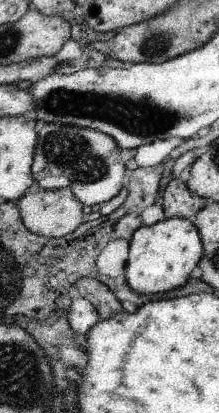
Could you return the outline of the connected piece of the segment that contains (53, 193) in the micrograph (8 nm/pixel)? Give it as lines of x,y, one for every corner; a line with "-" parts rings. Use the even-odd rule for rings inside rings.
62,188
62,190
36,190
36,192
28,192
24,194
18,202
18,210
20,210
20,222
22,226
32,232
32,234
38,234
38,236
44,236
44,238
52,238
52,240
58,240
58,238
64,238
68,236
70,232
74,232
80,224
82,224
82,208
78,204
78,200
70,194
68,188

